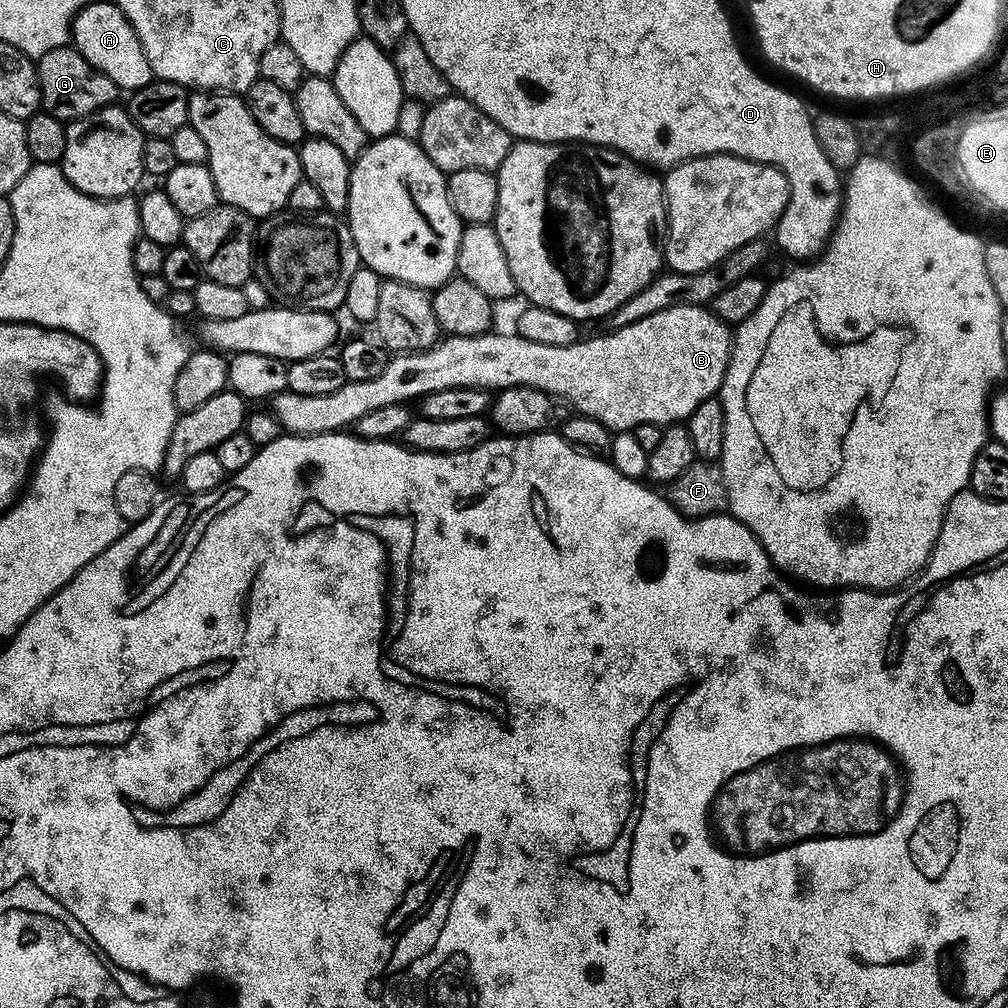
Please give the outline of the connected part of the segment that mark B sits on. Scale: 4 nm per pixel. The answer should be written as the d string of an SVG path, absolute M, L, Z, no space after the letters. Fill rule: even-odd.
M670 306L666 310L658 310L658 314L650 314L650 318L642 318L630 326L622 326L616 332L603 335L593 340L580 338L567 346L542 346L542 342L530 342L515 334L503 336L499 330L485 332L482 336L444 336L421 352L393 355L378 378L370 378L366 382L347 381L331 394L280 392L271 397L270 411L285 433L317 436L351 429L356 420L362 418L362 414L370 414L370 410L416 402L438 390L499 390L510 386L530 386L548 392L554 398L563 398L579 415L602 422L613 433L627 432L640 424L667 426L687 421L698 402L706 402L719 393L732 353L729 325L723 324L708 306Z

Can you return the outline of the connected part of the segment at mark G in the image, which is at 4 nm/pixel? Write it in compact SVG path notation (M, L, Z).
M75 46L55 48L36 60L36 73L40 87L40 107L46 114L65 122L86 118L103 108L113 107L122 96L122 90L102 70L90 66Z

